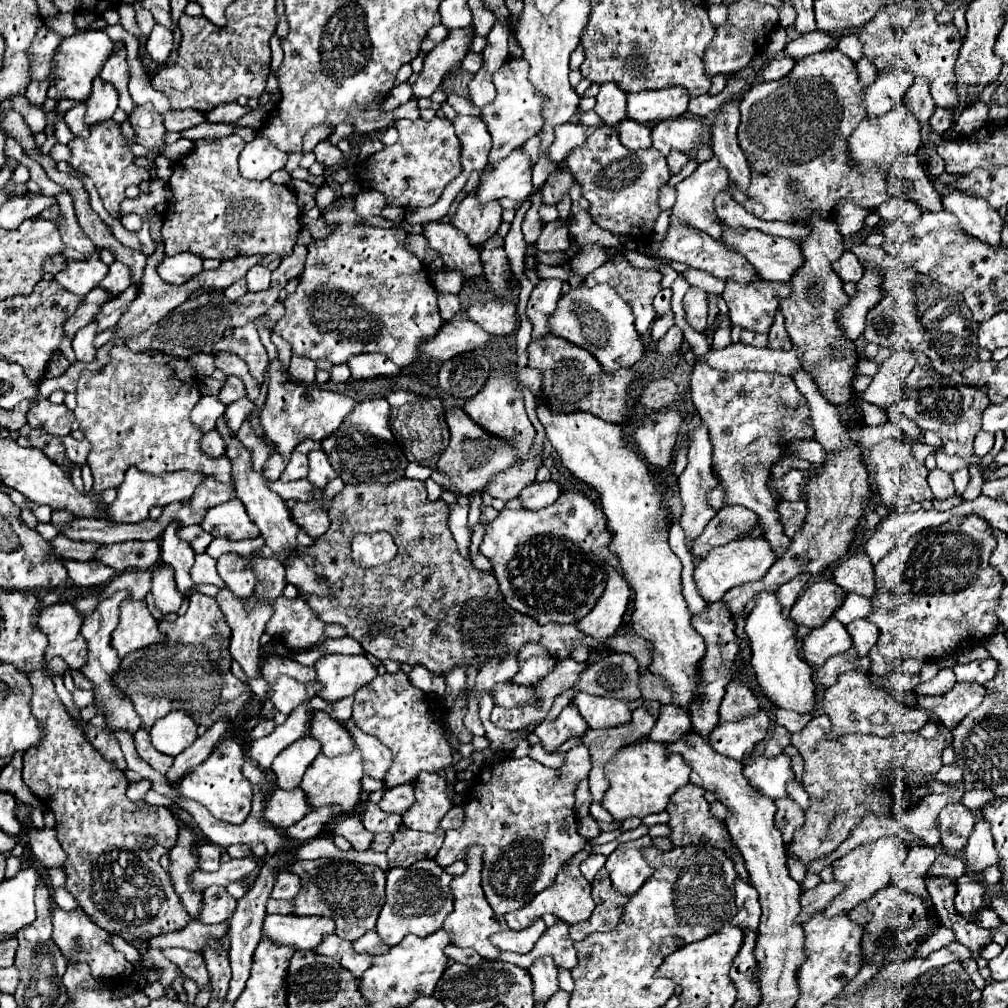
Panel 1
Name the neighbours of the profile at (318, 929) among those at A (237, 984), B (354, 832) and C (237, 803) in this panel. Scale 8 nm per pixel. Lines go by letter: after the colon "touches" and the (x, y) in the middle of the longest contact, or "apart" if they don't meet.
A: touches (260, 925)
B: apart
C: apart

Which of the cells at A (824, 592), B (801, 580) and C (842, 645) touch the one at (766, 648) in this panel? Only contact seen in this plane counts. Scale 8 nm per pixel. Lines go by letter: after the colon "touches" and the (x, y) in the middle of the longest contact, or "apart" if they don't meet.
A: touches (791, 618)
B: touches (780, 603)
C: touches (804, 658)

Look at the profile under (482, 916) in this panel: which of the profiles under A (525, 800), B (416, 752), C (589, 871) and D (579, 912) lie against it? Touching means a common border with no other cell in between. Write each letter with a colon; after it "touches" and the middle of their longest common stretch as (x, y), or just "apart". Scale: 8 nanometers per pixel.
A: touches (480, 879)
B: apart
C: apart
D: touches (506, 921)

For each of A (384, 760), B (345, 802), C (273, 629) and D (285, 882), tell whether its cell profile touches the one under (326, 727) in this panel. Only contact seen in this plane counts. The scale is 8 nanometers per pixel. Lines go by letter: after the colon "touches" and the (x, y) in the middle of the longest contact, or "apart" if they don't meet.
A: touches (350, 734)
B: touches (337, 755)
C: apart
D: apart

